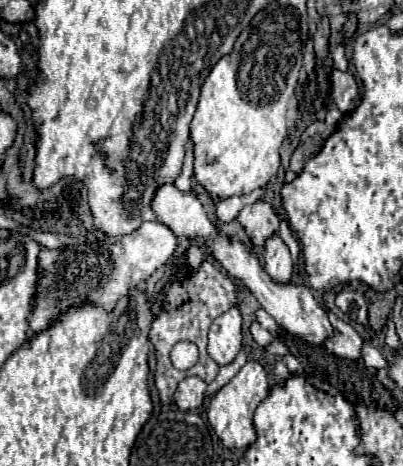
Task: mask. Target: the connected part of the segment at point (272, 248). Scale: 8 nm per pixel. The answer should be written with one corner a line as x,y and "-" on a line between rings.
273,233
265,241
265,271
271,275
273,281
279,283
287,283
291,279
293,273
291,255
279,233

